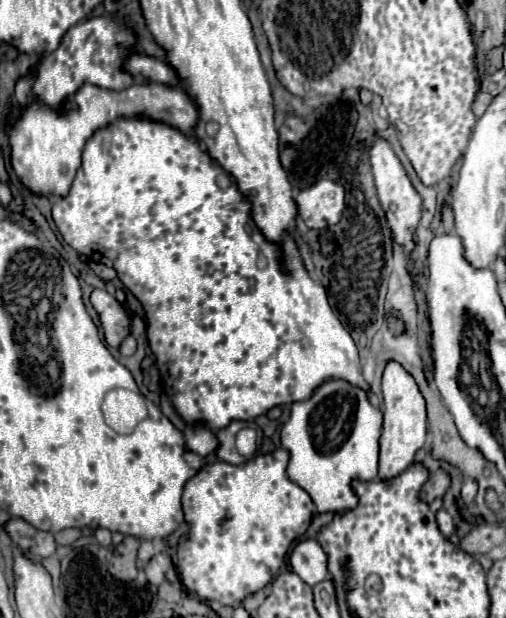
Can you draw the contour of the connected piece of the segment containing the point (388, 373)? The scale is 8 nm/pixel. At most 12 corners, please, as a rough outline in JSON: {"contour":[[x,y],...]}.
{"contour":[[390,361],[382,377],[378,479],[398,477],[426,441],[416,381]]}

